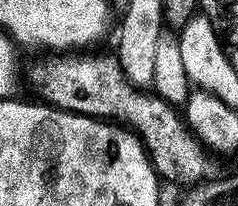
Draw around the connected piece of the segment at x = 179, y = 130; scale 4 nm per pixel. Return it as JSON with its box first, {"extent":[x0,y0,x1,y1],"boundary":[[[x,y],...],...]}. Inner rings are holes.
{"extent":[28,53,217,189],"boundary":[[[52,53],[40,59],[28,71],[28,79],[39,98],[59,111],[73,111],[91,119],[115,121],[127,125],[148,150],[152,168],[165,184],[177,183],[191,189],[217,174],[216,163],[203,143],[192,134],[185,116],[175,106],[155,93],[145,93],[124,78],[124,70],[115,54],[84,55],[88,53]]]}

